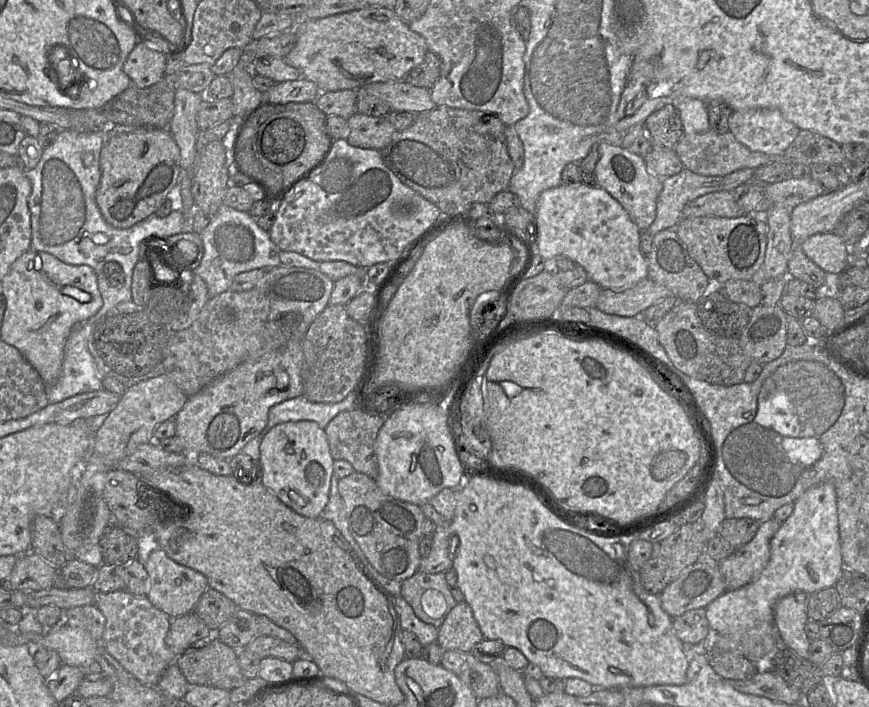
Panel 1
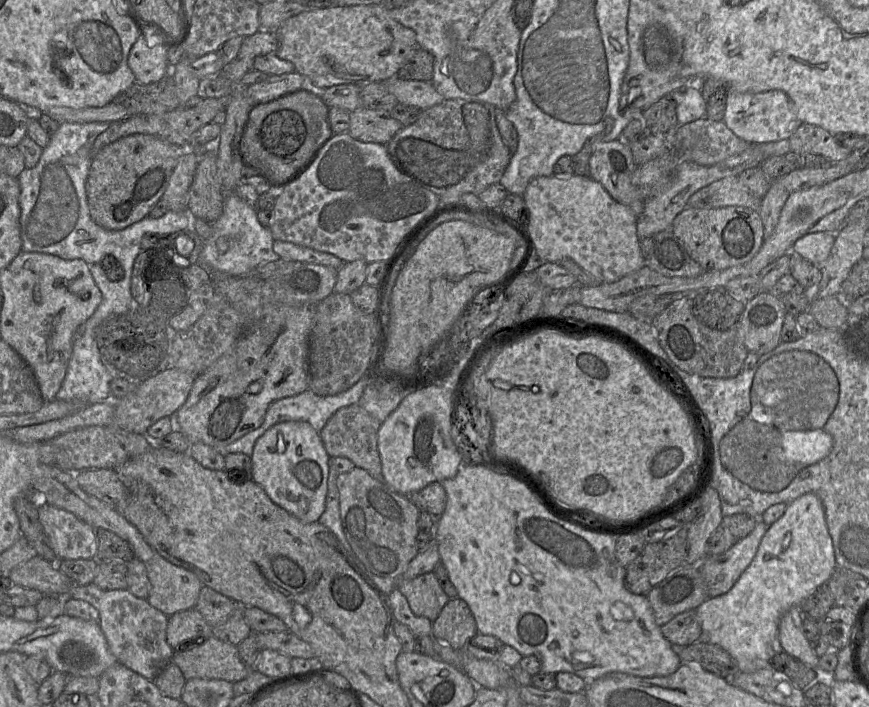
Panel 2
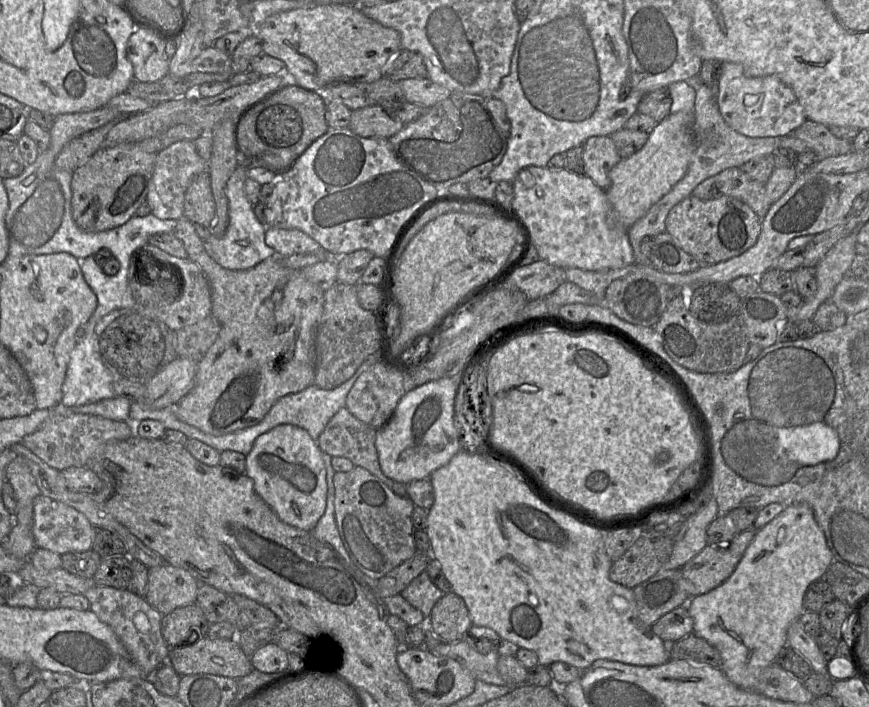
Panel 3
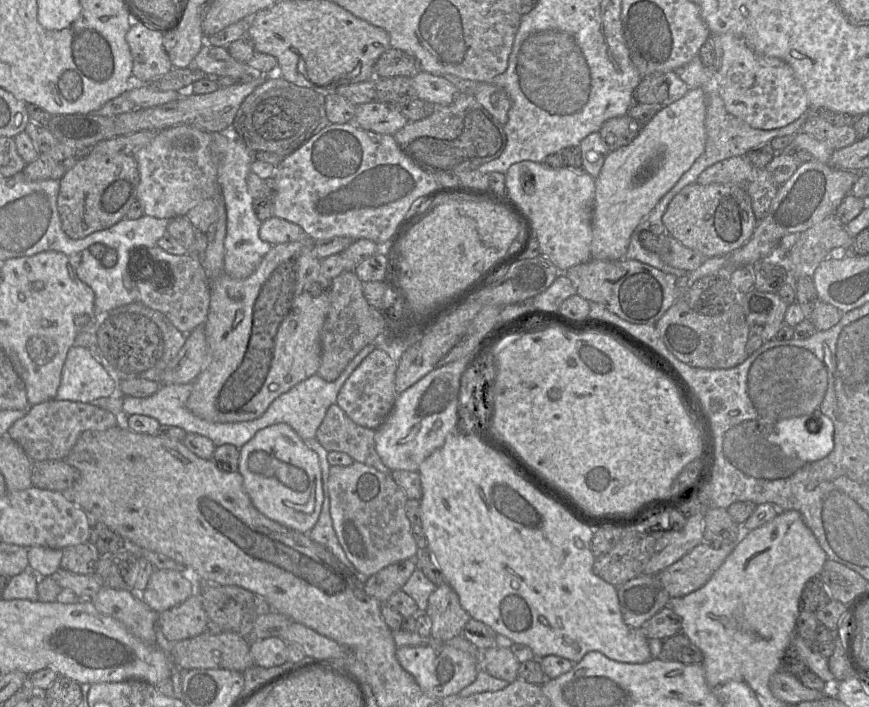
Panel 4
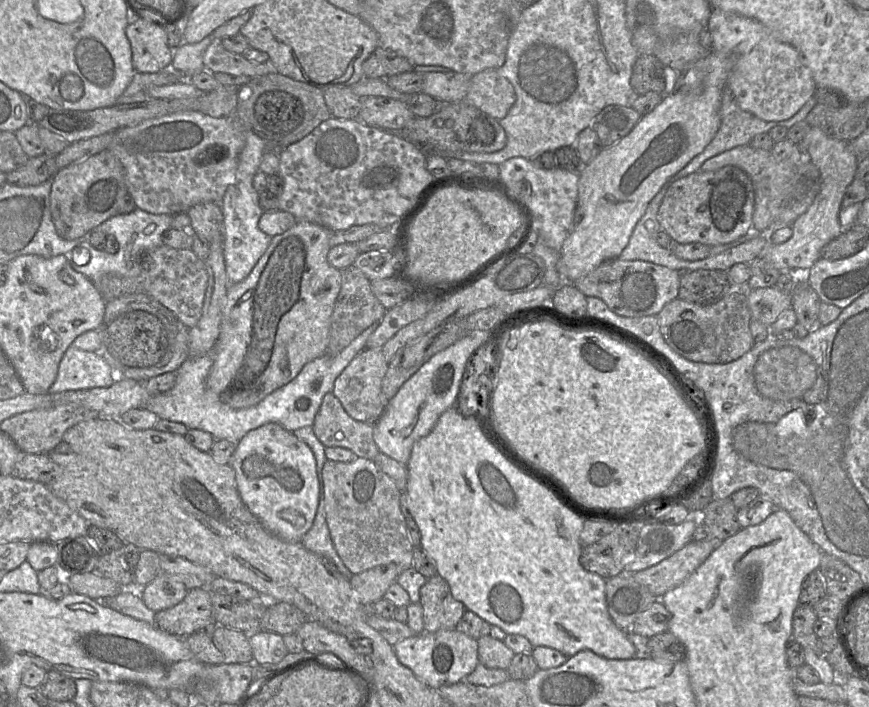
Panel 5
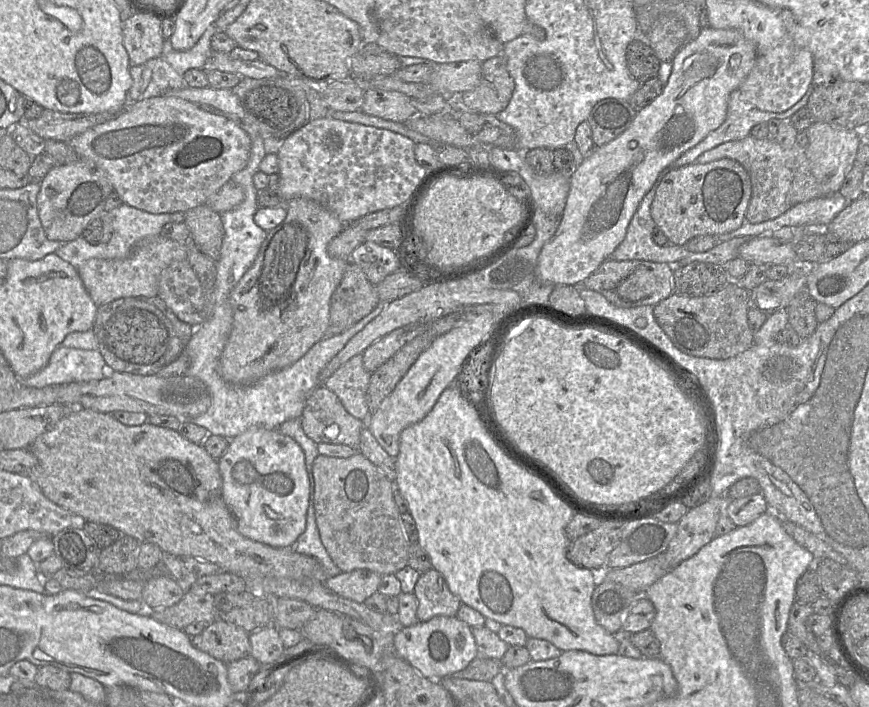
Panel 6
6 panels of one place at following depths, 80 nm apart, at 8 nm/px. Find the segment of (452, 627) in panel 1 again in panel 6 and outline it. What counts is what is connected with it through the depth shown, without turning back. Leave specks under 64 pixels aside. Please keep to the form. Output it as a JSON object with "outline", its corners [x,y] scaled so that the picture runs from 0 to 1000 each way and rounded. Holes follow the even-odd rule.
{"outline":[[[499,803],[483,810],[476,832],[480,846],[480,874],[490,880],[501,871],[524,873],[530,849],[520,840],[510,815]]]}

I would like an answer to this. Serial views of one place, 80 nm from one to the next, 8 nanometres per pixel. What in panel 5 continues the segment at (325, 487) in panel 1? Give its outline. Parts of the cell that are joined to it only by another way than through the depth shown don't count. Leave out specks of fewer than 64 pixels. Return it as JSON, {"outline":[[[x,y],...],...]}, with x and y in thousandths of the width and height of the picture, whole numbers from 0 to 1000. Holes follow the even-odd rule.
{"outline":[[[306,598],[287,610],[272,627],[265,659],[270,668],[273,693],[277,707],[301,744],[327,765],[345,767],[358,747],[368,710],[364,649],[356,631],[323,601]]]}

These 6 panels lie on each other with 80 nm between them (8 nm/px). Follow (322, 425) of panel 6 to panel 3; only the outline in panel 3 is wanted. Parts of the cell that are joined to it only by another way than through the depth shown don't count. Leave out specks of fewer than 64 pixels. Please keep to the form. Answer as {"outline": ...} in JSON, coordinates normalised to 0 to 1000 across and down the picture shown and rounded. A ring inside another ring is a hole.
{"outline":[[[398,576],[391,577],[379,594],[373,608],[365,621],[365,627],[371,639],[381,646],[389,645],[402,649],[407,659],[414,659],[423,665],[427,670],[436,676],[455,699],[461,703],[470,703],[467,685],[457,682],[445,675],[438,665],[432,632],[434,607],[418,598],[407,590]]]}

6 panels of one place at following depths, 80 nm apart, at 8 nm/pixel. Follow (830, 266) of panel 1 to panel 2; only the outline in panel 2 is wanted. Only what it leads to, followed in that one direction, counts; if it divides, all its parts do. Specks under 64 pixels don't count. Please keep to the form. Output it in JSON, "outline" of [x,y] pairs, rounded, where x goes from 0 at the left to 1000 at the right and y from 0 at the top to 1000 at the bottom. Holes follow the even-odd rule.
{"outline":[[[956,328],[929,331],[915,341],[910,355],[936,375],[945,378],[956,358],[961,334],[962,330]]]}

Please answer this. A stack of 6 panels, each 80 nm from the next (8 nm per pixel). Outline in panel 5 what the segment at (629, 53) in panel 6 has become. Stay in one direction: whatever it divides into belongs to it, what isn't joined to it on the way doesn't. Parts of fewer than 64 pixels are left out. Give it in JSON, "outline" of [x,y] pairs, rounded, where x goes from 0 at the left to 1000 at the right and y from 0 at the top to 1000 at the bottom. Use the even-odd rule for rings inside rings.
{"outline":[[[735,76],[727,106],[726,122],[733,134],[751,129],[763,132],[765,127],[764,92],[754,78]]]}

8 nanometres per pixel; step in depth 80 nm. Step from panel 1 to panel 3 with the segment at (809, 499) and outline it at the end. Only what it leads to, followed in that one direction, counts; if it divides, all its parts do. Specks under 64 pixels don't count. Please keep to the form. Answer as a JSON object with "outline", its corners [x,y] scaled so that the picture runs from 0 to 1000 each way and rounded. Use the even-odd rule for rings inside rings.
{"outline":[[[929,711],[902,717],[901,723],[880,744],[872,748],[845,809],[818,836],[794,846],[791,859],[797,876],[797,895],[822,914],[830,928],[829,946],[847,970],[869,977],[877,949],[888,939],[906,912],[909,884],[919,876],[924,846],[931,829],[948,819],[960,793],[949,755],[941,743],[934,719]]]}

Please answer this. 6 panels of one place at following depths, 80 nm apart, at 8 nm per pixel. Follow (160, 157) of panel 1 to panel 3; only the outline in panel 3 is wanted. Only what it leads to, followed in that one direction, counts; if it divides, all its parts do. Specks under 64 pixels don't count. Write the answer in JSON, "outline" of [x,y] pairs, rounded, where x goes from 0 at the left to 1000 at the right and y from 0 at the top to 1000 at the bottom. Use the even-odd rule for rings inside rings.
{"outline":[[[142,201],[112,214],[97,233],[86,239],[82,253],[82,296],[89,320],[99,328],[115,328],[139,320],[155,306],[168,283],[180,219],[163,212],[158,201]]]}

